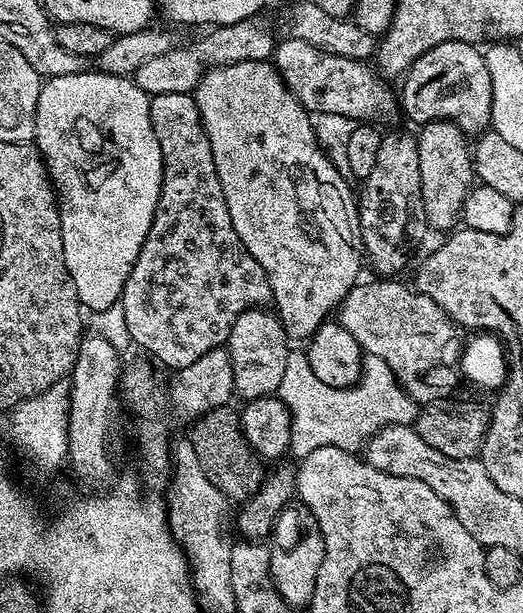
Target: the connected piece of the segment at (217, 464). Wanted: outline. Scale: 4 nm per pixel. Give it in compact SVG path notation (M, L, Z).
M224 406L222 408L215 408L213 411L207 412L204 416L198 417L198 419L196 419L194 423L192 423L195 425L193 425L191 428L191 433L189 433L189 439L191 441L191 445L193 446L193 454L197 454L197 462L201 466L201 470L205 470L205 478L209 478L209 482L213 482L213 486L217 486L217 490L221 490L221 494L223 496L226 496L228 501L235 502L236 500L236 502L242 502L251 497L251 495L253 495L254 492L259 489L260 484L262 484L263 482L265 468L262 468L262 466L259 465L262 464L260 457L256 456L255 453L252 452L251 448L247 444L247 440L245 439L245 437L243 437L243 430L239 426L238 415L236 415L234 411L231 413L229 409L230 407L227 406Z

